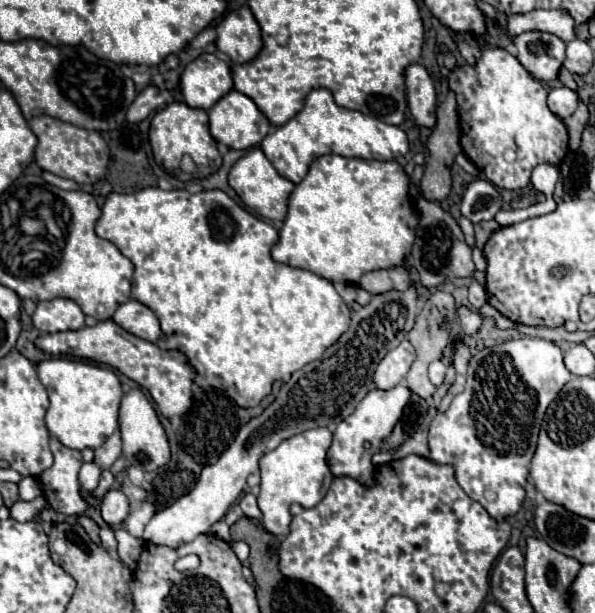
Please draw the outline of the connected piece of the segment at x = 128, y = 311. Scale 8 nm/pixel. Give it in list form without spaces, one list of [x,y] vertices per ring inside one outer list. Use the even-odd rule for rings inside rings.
[[[136,299],[122,303],[116,309],[112,319],[114,319],[114,323],[118,323],[128,333],[132,333],[144,341],[150,341],[150,343],[156,343],[160,333],[162,333],[160,321],[156,319],[156,313]]]

